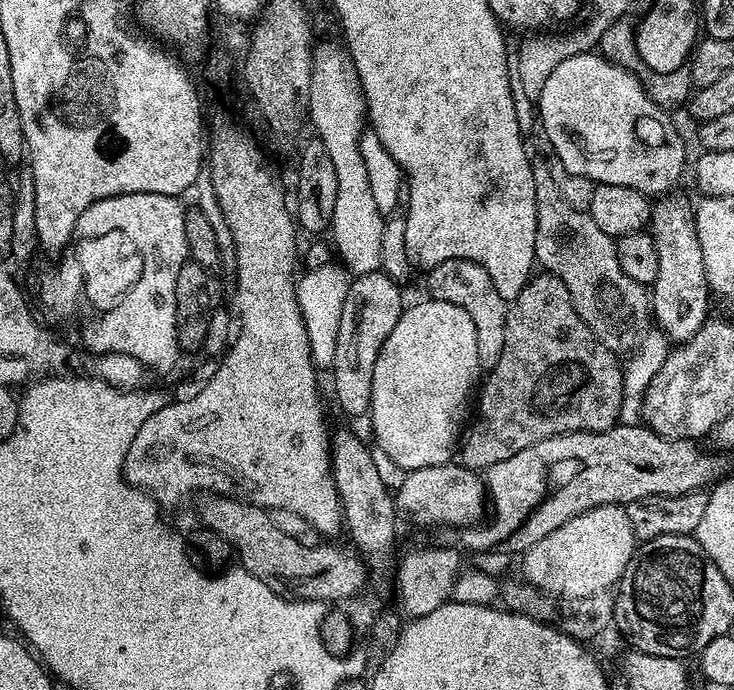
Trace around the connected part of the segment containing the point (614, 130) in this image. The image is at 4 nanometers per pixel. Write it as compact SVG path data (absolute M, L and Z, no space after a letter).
M595 51L579 52L562 62L558 62L558 66L554 66L553 72L550 73L550 78L546 78L546 86L542 86L538 107L540 107L540 124L544 127L544 136L548 139L553 154L560 159L561 166L565 168L563 171L569 176L582 176L593 185L630 186L630 190L638 190L643 196L660 198L675 189L672 187L679 182L680 175L684 172L684 140L676 133L675 126L668 121L669 113L649 98L648 91L645 90L639 77L623 69L622 66L611 64L606 57Z

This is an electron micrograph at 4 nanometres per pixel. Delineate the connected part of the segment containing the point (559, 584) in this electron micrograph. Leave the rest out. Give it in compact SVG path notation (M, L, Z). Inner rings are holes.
M618 504L598 506L594 510L586 510L586 514L578 514L578 518L570 518L570 522L546 534L542 542L534 542L534 546L527 548L522 553L525 572L523 575L528 583L533 584L539 591L548 593L549 596L582 598L595 592L609 591L613 586L619 585L620 577L623 576L637 547L638 541L630 526L627 511Z

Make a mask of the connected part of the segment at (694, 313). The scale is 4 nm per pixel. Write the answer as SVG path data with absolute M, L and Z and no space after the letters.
M665 195L652 204L650 235L658 254L658 278L650 286L650 312L669 341L683 342L694 338L709 319L710 289L693 205L676 195Z

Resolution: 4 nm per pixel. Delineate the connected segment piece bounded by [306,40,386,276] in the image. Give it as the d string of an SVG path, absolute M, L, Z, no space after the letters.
M328 40L325 44L315 45L306 116L309 121L312 119L312 124L316 127L315 135L326 146L326 154L330 154L330 162L334 162L334 174L338 174L338 198L334 198L334 218L330 229L330 240L334 245L335 255L349 273L360 276L367 272L375 272L382 264L382 230L386 220L380 215L378 206L374 206L374 194L370 194L370 182L366 178L366 164L362 162L360 133L366 128L364 91L352 55L343 43L335 44L334 41Z

